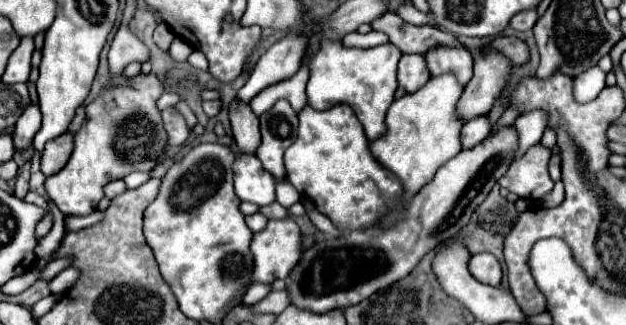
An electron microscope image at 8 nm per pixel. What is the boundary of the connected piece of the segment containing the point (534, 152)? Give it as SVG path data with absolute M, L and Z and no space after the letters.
M542 143L532 145L524 157L514 159L506 175L498 181L500 187L506 187L522 199L542 199L554 187L554 181L548 175L548 159L548 147Z

